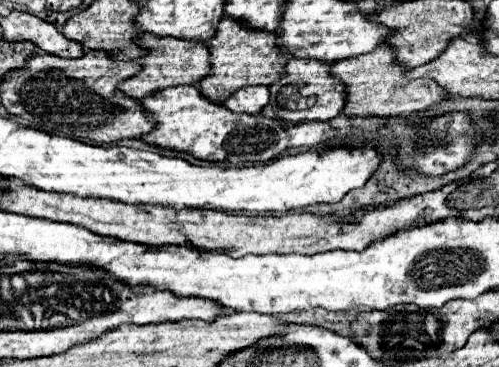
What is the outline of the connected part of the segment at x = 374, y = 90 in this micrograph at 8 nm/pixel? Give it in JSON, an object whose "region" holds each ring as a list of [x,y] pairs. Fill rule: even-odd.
{"region":[[[383,45],[377,47],[377,51],[333,63],[331,75],[345,85],[347,93],[345,107],[341,111],[345,117],[397,117],[409,115],[413,111],[423,111],[443,101],[447,93],[441,91],[437,83],[433,83],[431,79],[405,79],[405,69],[401,69],[401,65],[395,65],[393,57],[393,47]]]}

